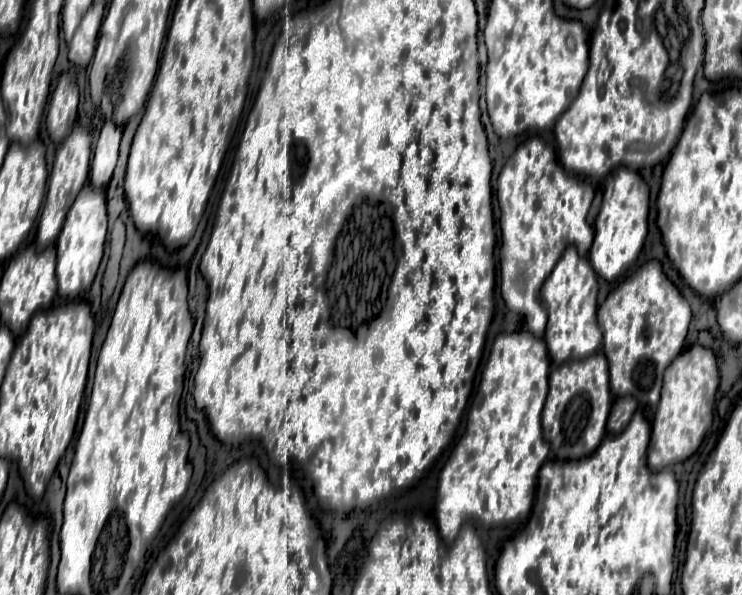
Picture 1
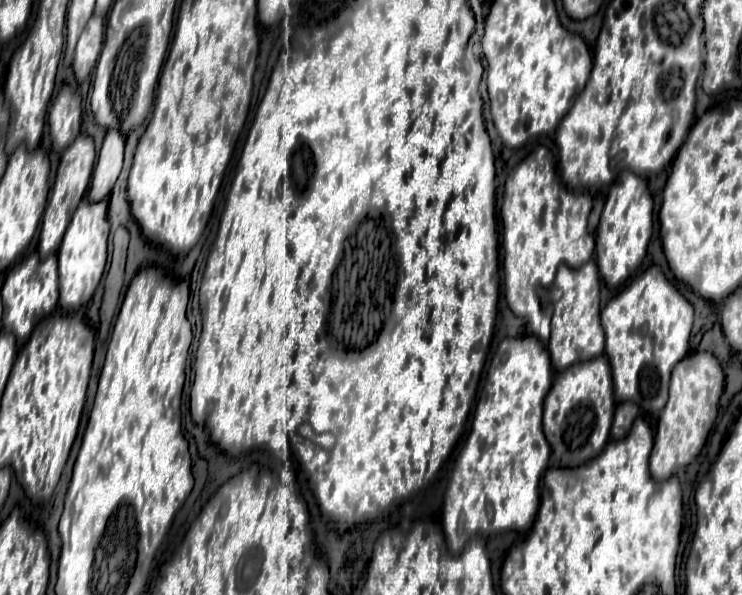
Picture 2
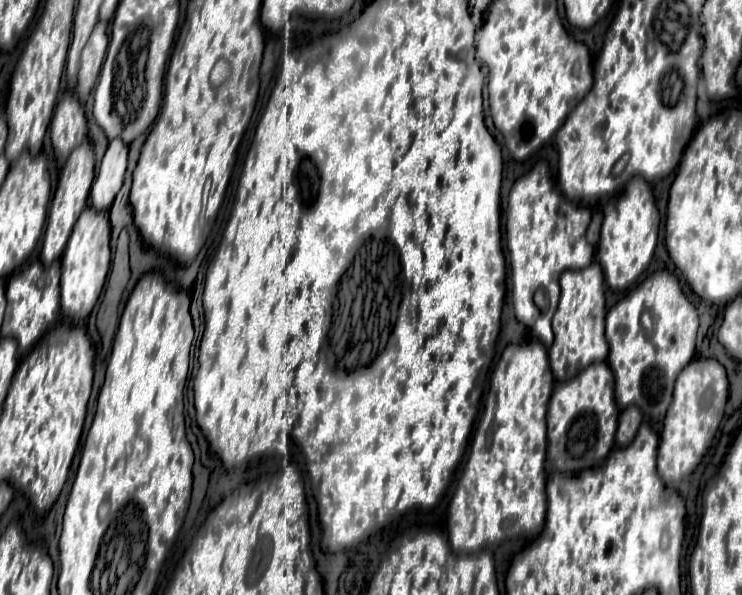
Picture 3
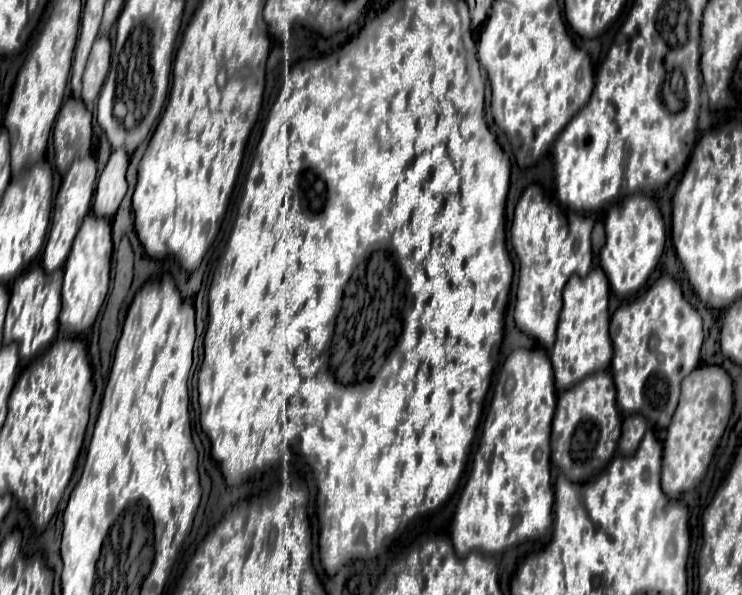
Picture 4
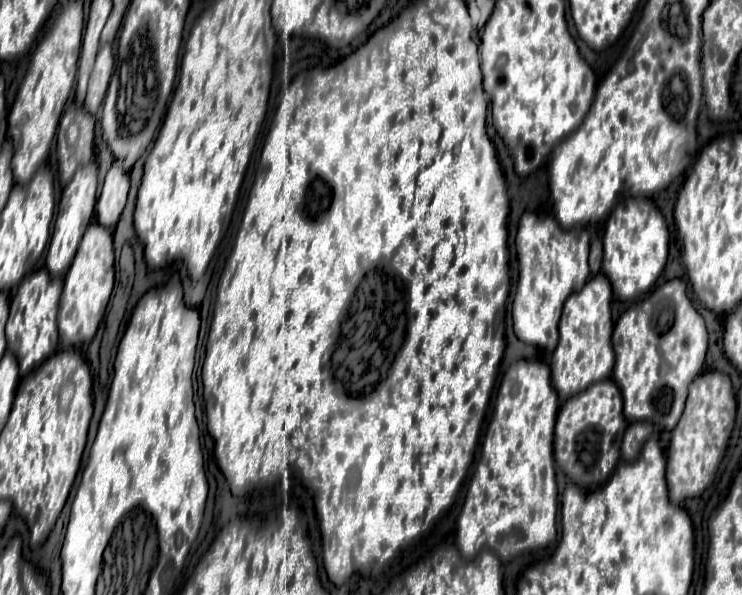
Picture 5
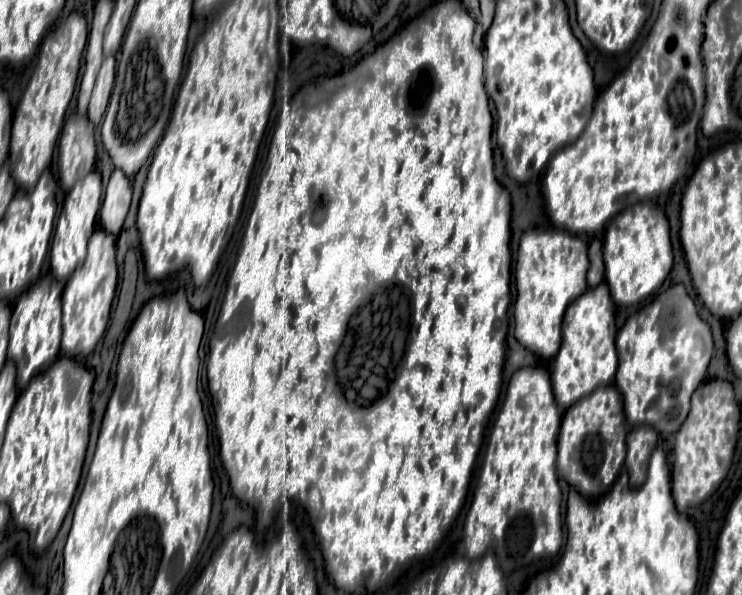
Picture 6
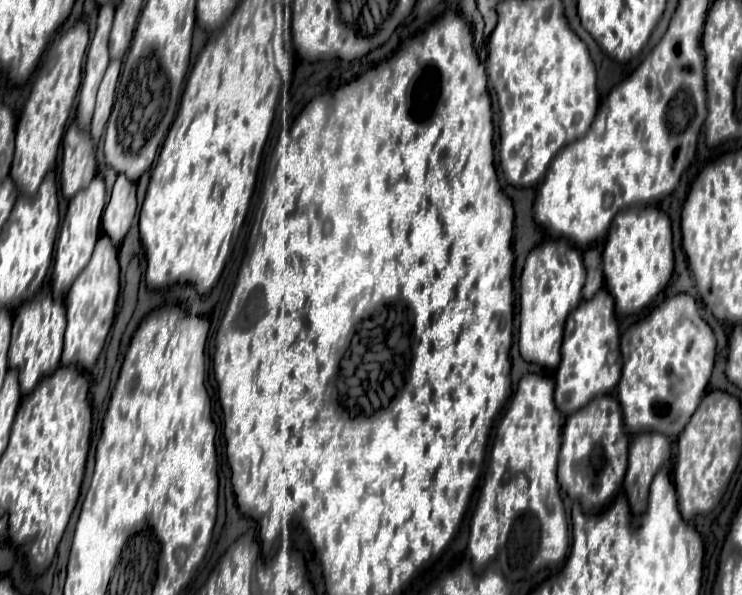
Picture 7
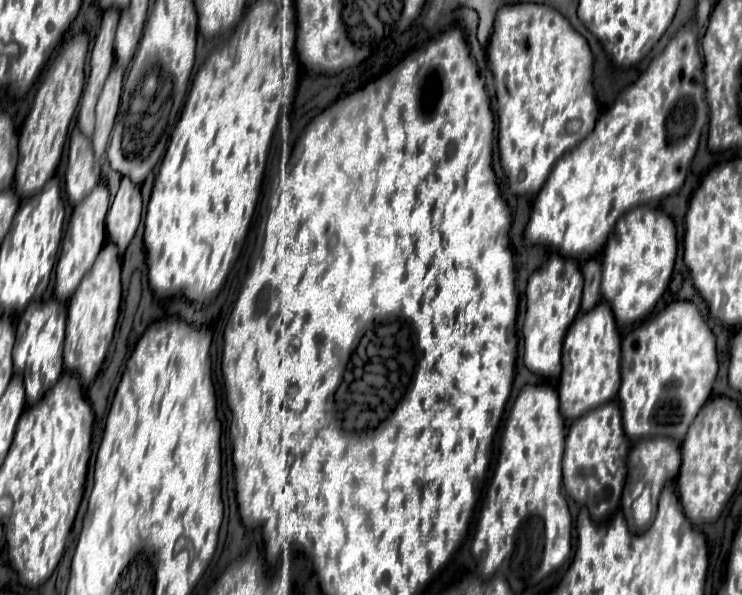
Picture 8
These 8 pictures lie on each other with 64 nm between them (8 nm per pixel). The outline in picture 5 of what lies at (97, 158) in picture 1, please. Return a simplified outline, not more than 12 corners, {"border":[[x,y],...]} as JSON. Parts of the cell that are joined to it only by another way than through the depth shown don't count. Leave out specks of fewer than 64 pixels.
{"border":[[110,166],[96,202],[102,226],[116,226],[130,188],[128,172]]}

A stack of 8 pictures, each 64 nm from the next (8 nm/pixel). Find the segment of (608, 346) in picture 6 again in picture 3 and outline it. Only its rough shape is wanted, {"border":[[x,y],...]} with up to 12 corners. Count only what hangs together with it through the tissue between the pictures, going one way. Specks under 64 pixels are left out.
{"border":[[600,264],[562,272],[550,366],[558,382],[606,360]]}

